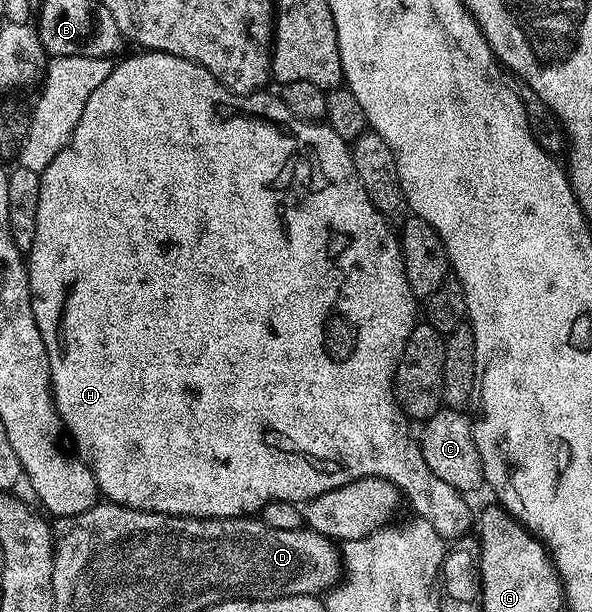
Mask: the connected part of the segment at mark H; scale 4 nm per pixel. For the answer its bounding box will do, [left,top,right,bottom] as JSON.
[26,51,474,538]

